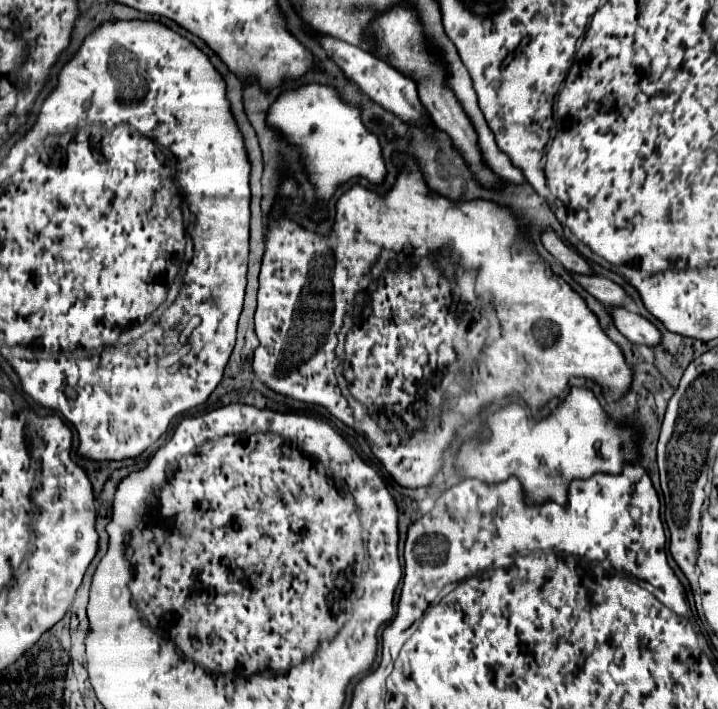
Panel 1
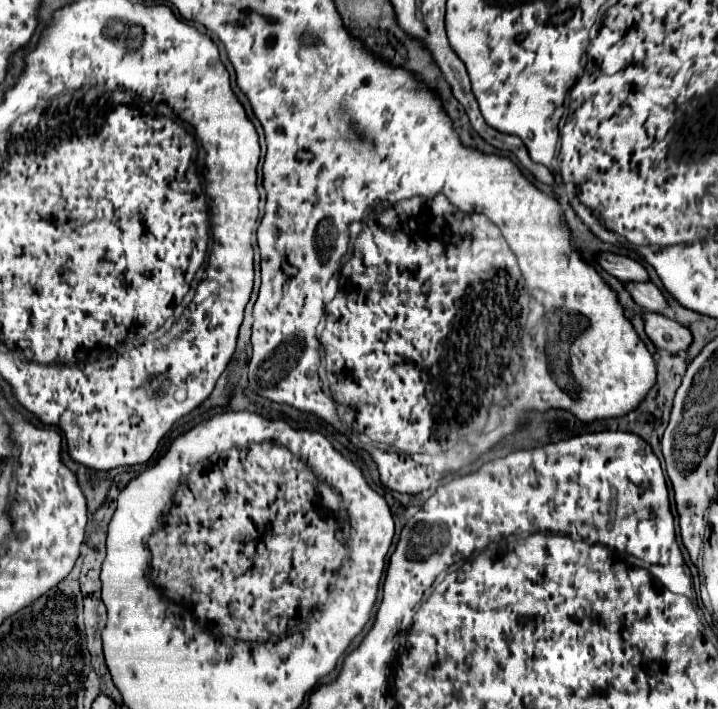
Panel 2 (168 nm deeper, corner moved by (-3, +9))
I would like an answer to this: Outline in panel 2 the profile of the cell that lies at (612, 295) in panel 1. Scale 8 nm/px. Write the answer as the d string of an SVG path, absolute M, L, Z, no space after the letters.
M630 282L626 284L626 288L630 290L632 298L644 306L650 312L658 312L662 314L668 308L668 300L666 296L660 292L660 288L652 282Z

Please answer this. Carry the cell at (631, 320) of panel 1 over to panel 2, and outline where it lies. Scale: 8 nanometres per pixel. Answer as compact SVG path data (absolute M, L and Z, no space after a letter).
M646 312L644 322L646 322L646 334L656 348L660 350L664 348L670 354L686 352L690 348L692 332L680 322L654 312Z

